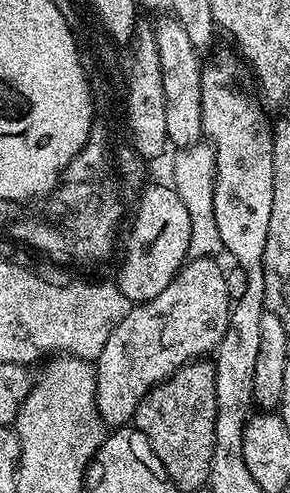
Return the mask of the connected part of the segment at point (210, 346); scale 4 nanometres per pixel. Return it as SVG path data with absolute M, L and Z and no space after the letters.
M194 259L182 264L174 280L156 297L146 303L131 306L130 312L112 329L112 337L108 337L108 345L104 345L96 360L96 378L98 385L96 395L98 415L103 424L117 429L129 424L134 418L136 409L146 394L159 383L171 379L186 363L201 360L209 353L217 352L228 329L228 321L232 310L229 295L227 272L214 259Z

